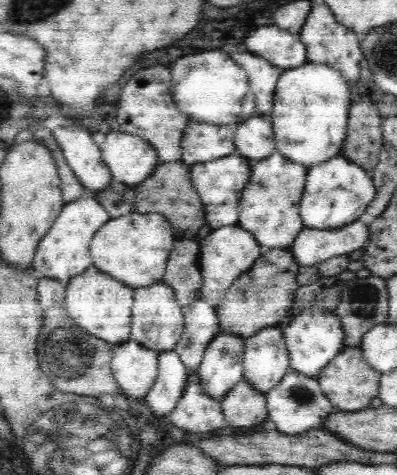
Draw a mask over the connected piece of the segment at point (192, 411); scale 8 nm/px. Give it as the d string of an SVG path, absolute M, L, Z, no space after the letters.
M189 371L187 386L172 413L171 423L187 433L201 432L209 436L226 427L221 403L205 395L196 371Z

